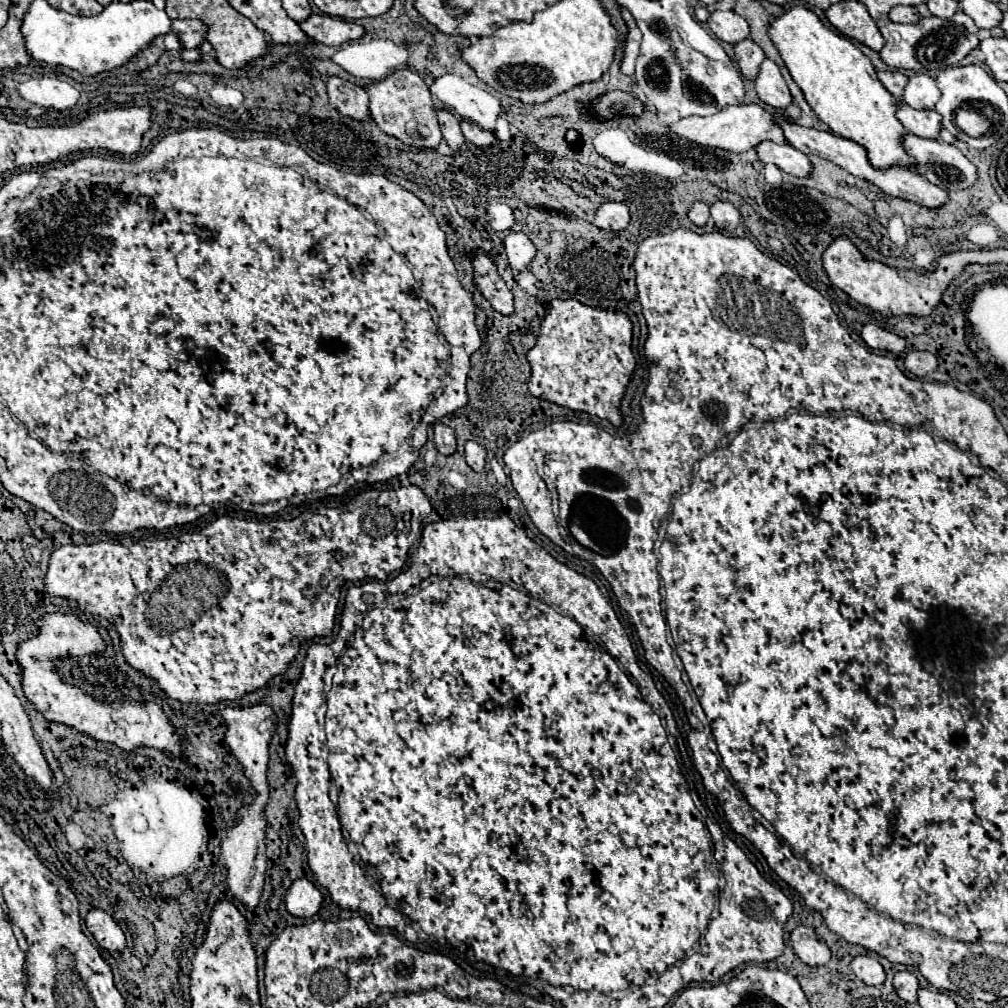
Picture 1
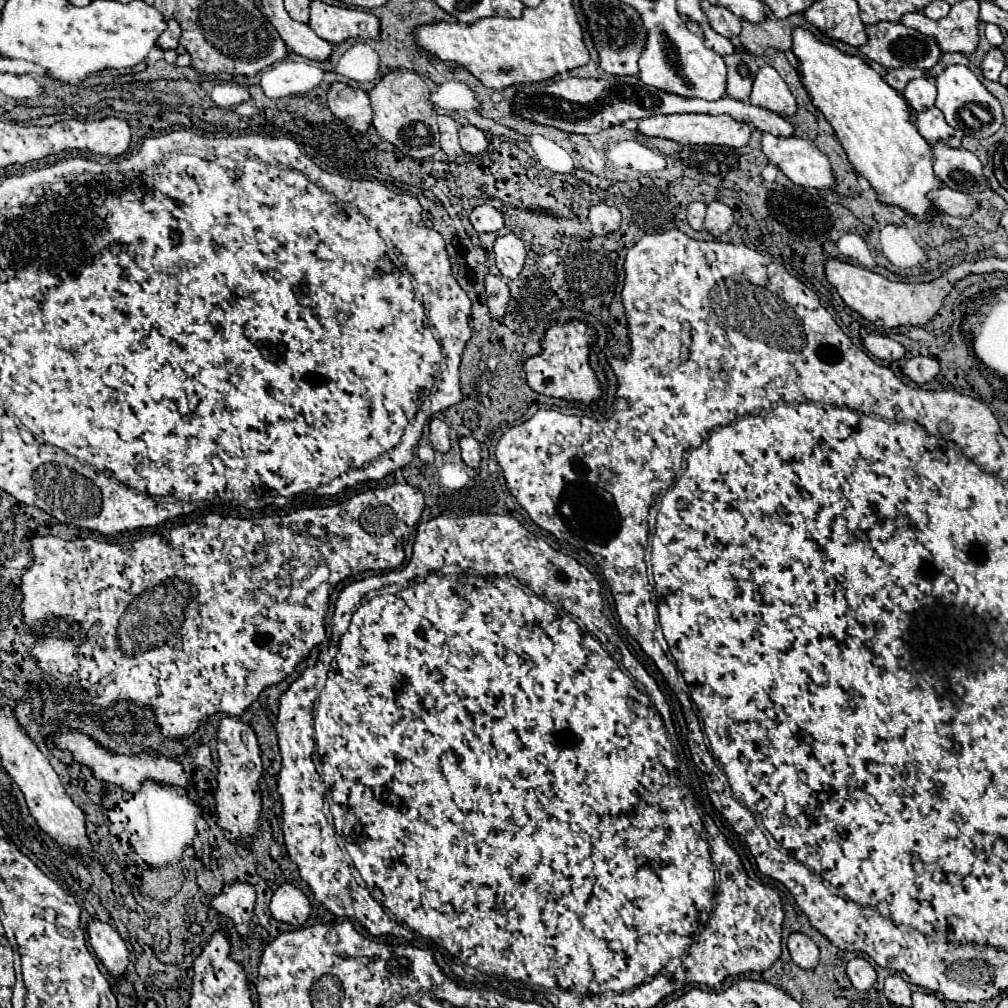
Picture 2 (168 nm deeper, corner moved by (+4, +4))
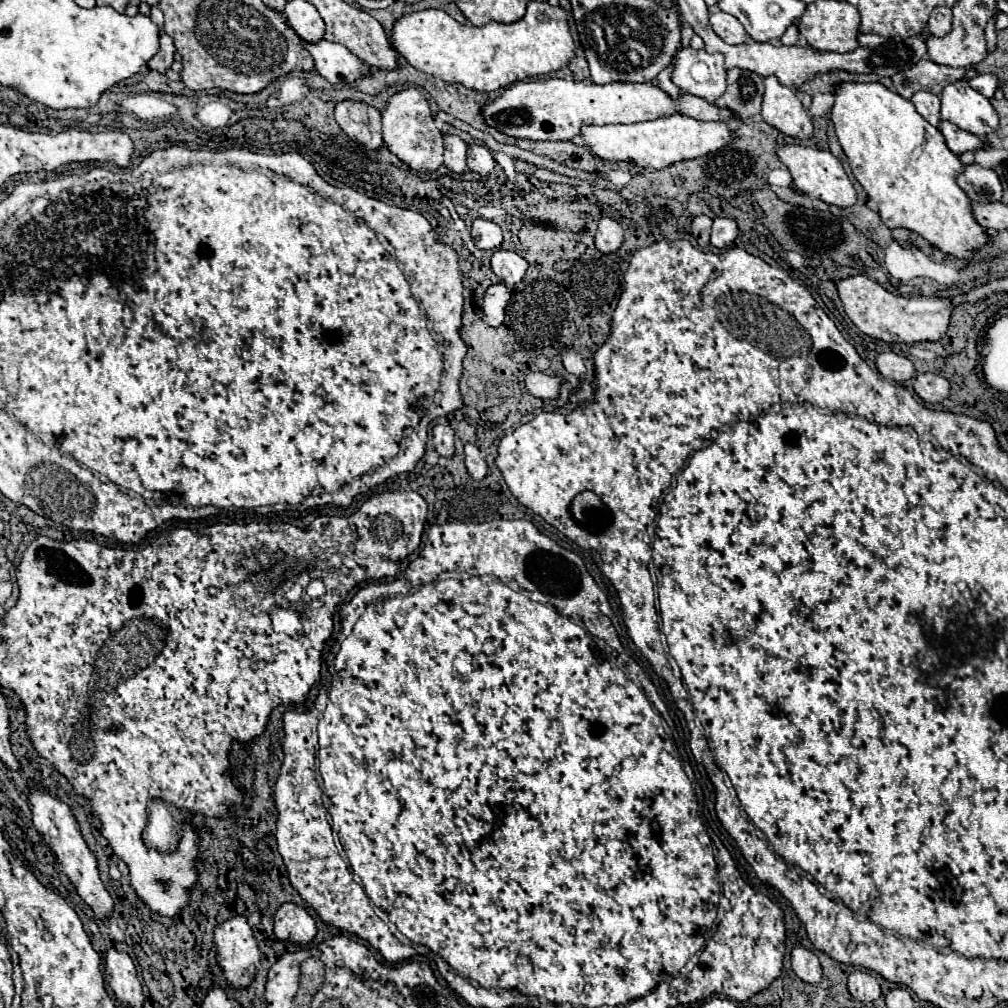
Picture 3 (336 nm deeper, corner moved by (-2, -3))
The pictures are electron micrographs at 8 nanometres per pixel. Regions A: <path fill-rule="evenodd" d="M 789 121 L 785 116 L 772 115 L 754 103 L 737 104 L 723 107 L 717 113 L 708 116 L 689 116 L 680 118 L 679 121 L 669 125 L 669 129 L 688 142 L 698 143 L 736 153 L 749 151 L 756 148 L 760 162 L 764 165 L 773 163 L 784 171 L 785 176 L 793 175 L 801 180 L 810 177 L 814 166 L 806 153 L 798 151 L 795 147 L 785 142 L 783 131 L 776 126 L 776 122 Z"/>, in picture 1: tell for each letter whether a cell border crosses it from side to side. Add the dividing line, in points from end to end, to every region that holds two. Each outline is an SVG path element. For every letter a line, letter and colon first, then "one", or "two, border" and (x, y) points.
A: two, border (785, 143), (765, 139), (755, 147)

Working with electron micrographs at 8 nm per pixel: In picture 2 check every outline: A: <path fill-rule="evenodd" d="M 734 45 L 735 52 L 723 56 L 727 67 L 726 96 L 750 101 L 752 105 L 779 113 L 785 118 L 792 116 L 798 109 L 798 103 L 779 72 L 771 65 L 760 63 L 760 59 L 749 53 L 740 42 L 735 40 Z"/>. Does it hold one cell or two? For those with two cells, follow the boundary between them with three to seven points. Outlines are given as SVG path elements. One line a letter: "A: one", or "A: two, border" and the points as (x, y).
A: two, border (761, 63), (752, 80), (749, 93), (750, 100)

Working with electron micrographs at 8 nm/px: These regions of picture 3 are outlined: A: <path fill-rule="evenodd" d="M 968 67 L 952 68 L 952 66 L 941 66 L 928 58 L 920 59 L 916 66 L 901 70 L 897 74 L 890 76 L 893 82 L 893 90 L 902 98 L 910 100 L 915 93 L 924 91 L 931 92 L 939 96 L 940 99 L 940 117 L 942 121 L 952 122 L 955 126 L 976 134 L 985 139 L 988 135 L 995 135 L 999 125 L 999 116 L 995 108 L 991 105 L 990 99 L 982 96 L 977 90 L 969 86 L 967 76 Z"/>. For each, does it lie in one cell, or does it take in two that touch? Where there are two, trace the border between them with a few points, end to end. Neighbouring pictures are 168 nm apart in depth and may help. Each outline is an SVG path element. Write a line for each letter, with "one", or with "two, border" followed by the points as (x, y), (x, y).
A: two, border (964, 79), (949, 83), (940, 92), (939, 96)

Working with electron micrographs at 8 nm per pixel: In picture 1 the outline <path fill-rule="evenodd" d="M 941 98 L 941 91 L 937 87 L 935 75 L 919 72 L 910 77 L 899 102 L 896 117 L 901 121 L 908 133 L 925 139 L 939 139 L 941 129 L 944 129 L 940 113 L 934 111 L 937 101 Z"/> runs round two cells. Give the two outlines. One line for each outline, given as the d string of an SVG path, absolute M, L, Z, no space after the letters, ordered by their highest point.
M919 72L910 77L902 95L902 102L917 110L934 110L941 98L935 75Z
M899 102L898 109L896 111L896 117L901 121L903 127L907 129L908 133L917 135L925 139L939 139L941 129L944 129L942 124L942 117L940 113L934 110L917 110L913 107L909 107L907 103Z

